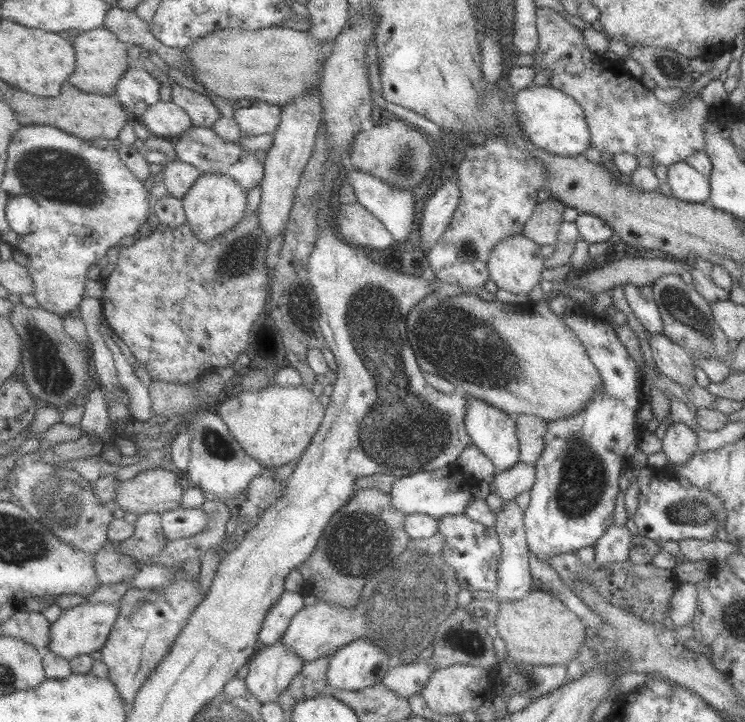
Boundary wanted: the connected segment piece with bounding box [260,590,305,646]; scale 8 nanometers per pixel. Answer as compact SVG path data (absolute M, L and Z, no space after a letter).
M285 591L270 609L260 632L262 646L273 646L285 636L293 617L305 607L304 593Z

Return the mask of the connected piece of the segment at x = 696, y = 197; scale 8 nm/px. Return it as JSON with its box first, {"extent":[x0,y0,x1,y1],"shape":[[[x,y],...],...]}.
{"extent":[666,161,709,203],"shape":[[[685,161],[670,164],[666,170],[667,184],[672,196],[683,202],[702,203],[709,198],[708,178]]]}

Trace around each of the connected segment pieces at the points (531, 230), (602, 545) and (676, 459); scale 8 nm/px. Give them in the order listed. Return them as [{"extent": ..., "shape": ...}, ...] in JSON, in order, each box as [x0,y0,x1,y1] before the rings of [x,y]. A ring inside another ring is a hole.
[{"extent":[522,198,566,246],"shape":[[[548,198],[538,202],[531,217],[524,224],[522,235],[535,244],[553,246],[557,241],[557,233],[563,220],[566,208],[555,198]]]},{"extent":[594,526,633,568],"shape":[[[625,526],[609,527],[595,542],[594,564],[604,568],[611,563],[625,561],[630,555],[630,541],[633,536]]]},{"extent":[661,422,697,465],"shape":[[[673,422],[666,428],[661,440],[662,452],[669,463],[685,465],[697,452],[697,435],[690,427],[679,422]]]}]

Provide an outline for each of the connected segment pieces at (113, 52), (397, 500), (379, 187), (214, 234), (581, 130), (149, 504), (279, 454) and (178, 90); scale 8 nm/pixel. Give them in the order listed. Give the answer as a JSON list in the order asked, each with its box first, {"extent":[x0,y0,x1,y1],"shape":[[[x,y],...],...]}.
[{"extent":[69,27,134,95],"shape":[[[107,27],[80,32],[75,38],[70,38],[76,47],[77,68],[70,78],[69,84],[88,93],[100,95],[117,94],[121,78],[134,69],[131,65],[127,49],[129,44],[123,42],[115,32]]]},{"extent":[390,462,478,519],"shape":[[[455,462],[447,467],[413,474],[412,476],[399,477],[390,493],[393,506],[405,514],[430,514],[433,518],[440,519],[448,514],[461,514],[467,508],[473,494],[470,489],[478,482],[465,476]]]},{"extent":[347,168,415,242],"shape":[[[351,168],[347,173],[347,180],[355,189],[358,202],[381,219],[397,241],[405,242],[409,238],[409,234],[413,232],[413,219],[415,218],[415,196],[413,196],[413,192],[409,189],[397,188],[382,178],[363,172],[361,169]]]},{"extent":[183,172,247,241],"shape":[[[206,172],[183,198],[188,223],[202,241],[212,241],[229,232],[247,214],[247,190],[230,174]]]},{"extent":[512,84,590,157],"shape":[[[548,84],[517,91],[512,108],[523,138],[539,150],[574,157],[590,146],[590,134],[581,107],[569,95]]]},{"extent":[116,467,186,517],"shape":[[[161,467],[143,470],[131,480],[120,482],[116,492],[117,506],[126,510],[127,515],[135,517],[143,513],[159,512],[163,514],[168,510],[177,510],[186,505],[186,482],[177,470],[163,469]]]},{"extent":[215,384,326,469],"shape":[[[275,384],[255,391],[242,389],[238,394],[222,398],[215,409],[241,447],[263,467],[271,469],[301,461],[326,416],[326,408],[319,397],[303,385]]]},{"extent":[166,81,221,128],"shape":[[[170,81],[166,87],[170,88],[173,101],[188,111],[195,125],[213,128],[221,118],[211,98]]]}]

